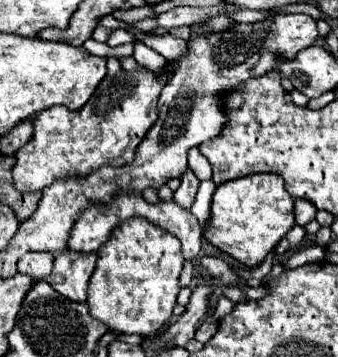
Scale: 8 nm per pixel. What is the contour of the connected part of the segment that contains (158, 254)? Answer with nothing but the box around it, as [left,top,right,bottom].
[87,217,181,337]

